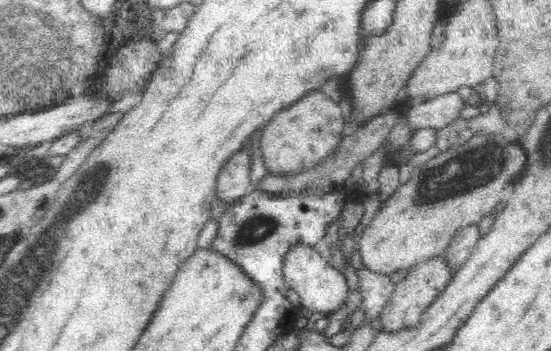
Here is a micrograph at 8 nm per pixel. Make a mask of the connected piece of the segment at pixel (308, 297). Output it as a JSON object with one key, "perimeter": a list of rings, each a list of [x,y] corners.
{"perimeter":[[[297,244],[291,247],[285,254],[283,271],[285,285],[299,295],[300,303],[308,310],[333,313],[348,297],[345,276],[325,262],[311,246]]]}

